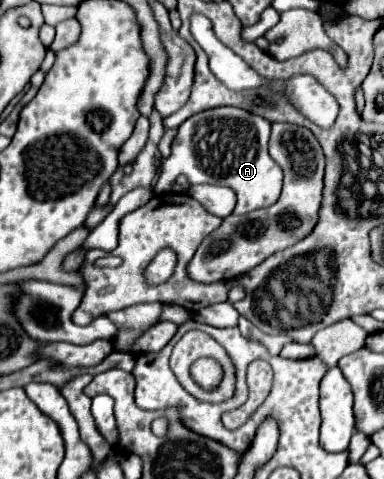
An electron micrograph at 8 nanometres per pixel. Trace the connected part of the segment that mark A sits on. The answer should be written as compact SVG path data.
M218 106L198 112L182 122L172 142L172 154L162 162L162 174L156 182L154 194L172 190L180 174L194 184L228 186L236 192L236 206L232 214L248 214L258 208L268 208L282 190L282 168L268 154L270 122L262 116L246 112L236 106Z

